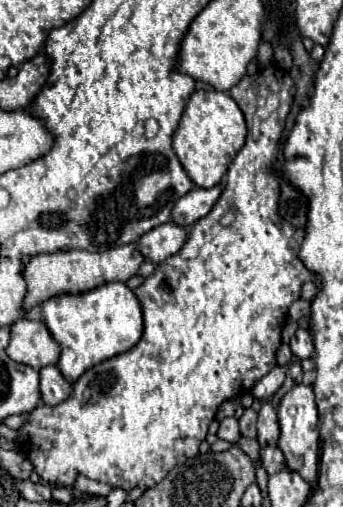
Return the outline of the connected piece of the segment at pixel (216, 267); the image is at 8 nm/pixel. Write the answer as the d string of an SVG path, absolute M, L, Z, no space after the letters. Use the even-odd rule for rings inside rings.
M267 66L253 76L243 76L243 80L231 88L231 98L245 114L249 130L247 142L229 166L225 188L213 210L191 226L183 248L161 262L155 272L133 290L143 310L141 340L131 350L87 370L73 382L71 396L61 404L39 404L19 428L19 446L29 452L27 458L33 462L43 482L73 486L77 474L83 474L107 482L113 488L131 490L139 486L147 490L159 484L175 464L197 456L199 444L205 440L207 428L225 400L241 396L277 366L275 352L281 346L281 320L285 324L289 304L301 298L301 286L309 280L317 280L315 272L305 268L299 258L305 228L295 228L279 216L281 188L275 160L293 96L295 82L291 82L287 72L275 66ZM275 98L279 104L271 108L269 102ZM227 212L233 212L235 220L223 226L221 218Z

